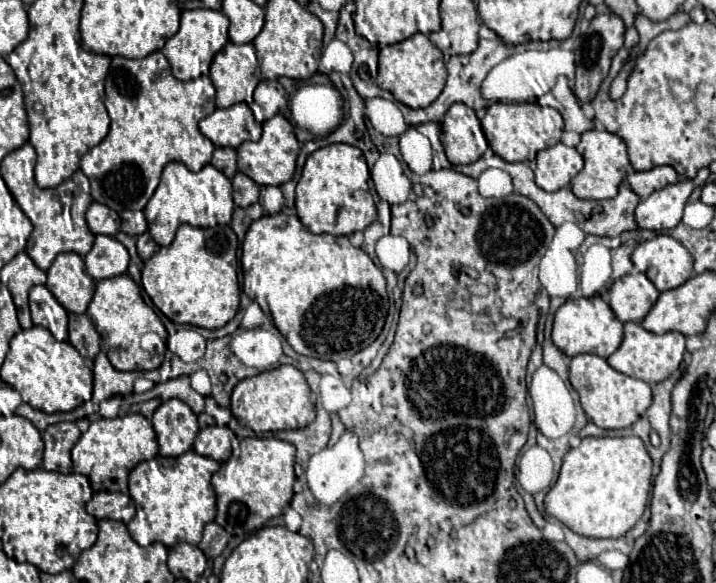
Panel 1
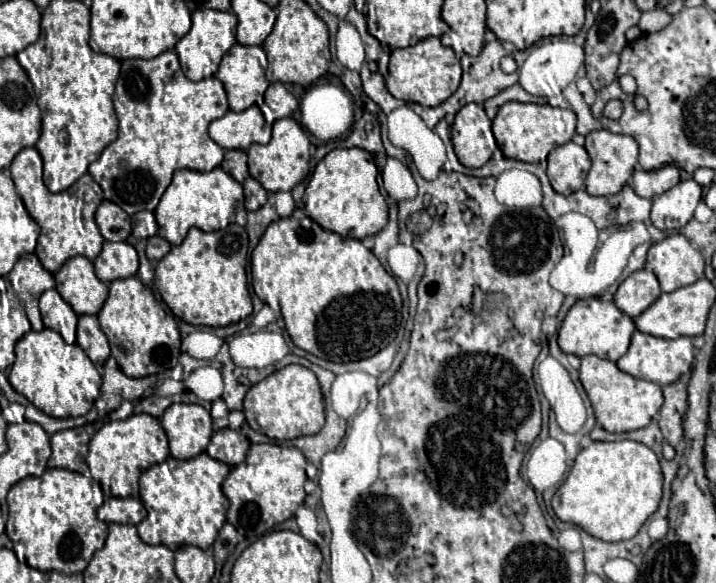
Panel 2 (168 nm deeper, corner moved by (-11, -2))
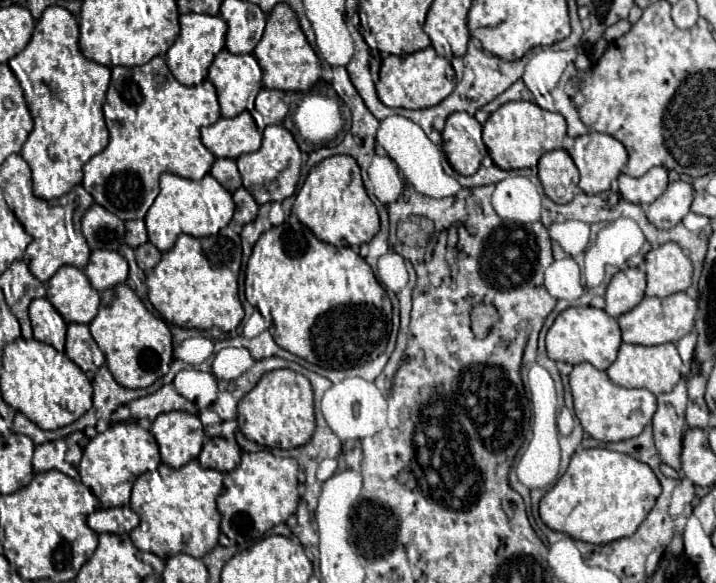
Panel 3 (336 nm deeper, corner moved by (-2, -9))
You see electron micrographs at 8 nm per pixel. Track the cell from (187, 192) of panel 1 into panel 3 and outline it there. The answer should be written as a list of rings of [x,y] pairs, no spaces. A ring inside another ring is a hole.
[[[166,172],[160,178],[160,194],[150,206],[144,222],[148,230],[148,240],[160,252],[168,252],[180,234],[190,234],[194,238],[218,234],[232,220],[232,214],[234,214],[232,194],[224,190],[210,174],[206,174],[200,182],[194,182]]]

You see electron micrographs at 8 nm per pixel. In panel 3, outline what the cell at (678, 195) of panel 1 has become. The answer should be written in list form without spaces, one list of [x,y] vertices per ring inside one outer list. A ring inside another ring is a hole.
[[[670,182],[662,196],[648,206],[648,220],[658,228],[672,228],[690,212],[694,200],[694,188],[688,182]]]

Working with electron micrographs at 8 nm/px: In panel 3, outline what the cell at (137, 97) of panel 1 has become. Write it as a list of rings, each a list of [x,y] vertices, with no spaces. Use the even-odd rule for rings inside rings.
[[[160,56],[140,68],[144,74],[142,80],[136,80],[136,70],[124,66],[112,68],[112,82],[104,104],[110,144],[86,162],[82,180],[82,186],[94,202],[122,220],[146,216],[158,196],[162,172],[172,172],[188,180],[202,180],[216,160],[200,140],[200,128],[220,118],[212,82],[204,80],[198,86],[182,86],[168,72]]]

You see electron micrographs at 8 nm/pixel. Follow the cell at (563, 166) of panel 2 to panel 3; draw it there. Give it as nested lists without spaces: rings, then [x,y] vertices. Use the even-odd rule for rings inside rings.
[[[566,150],[546,152],[538,162],[538,176],[546,196],[556,204],[566,204],[580,192],[578,168]]]

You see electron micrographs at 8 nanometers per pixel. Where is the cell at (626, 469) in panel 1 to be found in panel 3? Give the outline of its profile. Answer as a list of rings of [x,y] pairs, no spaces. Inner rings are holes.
[[[606,448],[584,449],[572,456],[564,476],[540,500],[540,518],[550,530],[564,532],[574,540],[582,540],[590,544],[608,544],[618,538],[634,534],[634,530],[652,510],[658,496],[660,496],[660,482],[652,472],[652,468],[646,466],[644,462],[638,462],[628,454],[612,452]]]

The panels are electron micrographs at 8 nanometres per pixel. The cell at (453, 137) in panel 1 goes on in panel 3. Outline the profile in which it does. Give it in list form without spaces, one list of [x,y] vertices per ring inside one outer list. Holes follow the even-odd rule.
[[[466,112],[450,114],[442,130],[442,148],[450,166],[462,176],[476,174],[482,158],[488,154],[482,142],[482,126]]]

